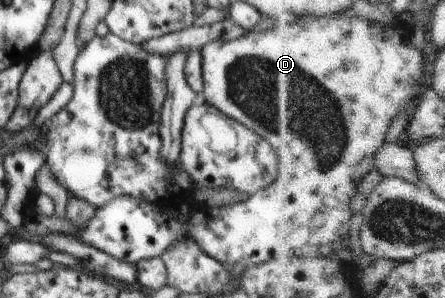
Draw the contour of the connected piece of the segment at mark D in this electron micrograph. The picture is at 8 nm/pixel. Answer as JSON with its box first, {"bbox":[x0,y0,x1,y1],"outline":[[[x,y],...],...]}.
{"bbox":[24,16,425,269],"outline":[[[325,16],[321,18],[309,17],[307,19],[301,19],[299,22],[291,25],[273,26],[267,30],[261,30],[261,32],[251,31],[243,32],[242,36],[238,37],[238,40],[233,41],[213,41],[210,44],[205,45],[201,49],[202,57],[202,76],[203,76],[203,93],[205,96],[205,103],[211,104],[214,108],[217,108],[220,112],[223,112],[225,116],[237,120],[242,127],[249,128],[252,132],[257,132],[258,136],[269,140],[269,145],[273,148],[275,153],[281,154],[281,179],[273,180],[269,188],[254,193],[251,196],[251,200],[245,200],[245,202],[238,202],[237,204],[231,204],[230,206],[221,206],[221,208],[209,207],[207,204],[195,203],[192,208],[192,215],[181,216],[179,210],[164,209],[161,204],[151,204],[151,202],[145,202],[145,200],[139,200],[139,198],[133,198],[133,196],[119,196],[119,198],[113,198],[111,202],[107,202],[105,206],[95,210],[93,218],[87,222],[85,228],[73,224],[67,216],[59,217],[56,214],[53,216],[43,216],[43,214],[34,214],[31,217],[27,217],[24,225],[27,228],[29,234],[35,234],[35,236],[49,236],[49,234],[69,234],[71,238],[79,238],[83,244],[91,244],[95,246],[99,252],[105,252],[117,260],[125,260],[133,265],[139,263],[139,260],[143,258],[159,258],[161,257],[167,248],[177,242],[177,240],[183,240],[185,236],[189,236],[191,240],[195,240],[201,250],[211,256],[214,260],[221,262],[225,268],[233,268],[233,266],[243,266],[244,269],[251,268],[251,266],[259,266],[267,260],[281,260],[281,258],[293,258],[295,256],[301,257],[313,257],[313,256],[327,256],[337,257],[341,254],[342,250],[349,249],[351,246],[351,220],[355,211],[351,209],[351,198],[357,198],[358,184],[369,174],[371,171],[375,171],[377,166],[377,154],[381,151],[381,148],[385,148],[387,144],[387,134],[389,134],[389,128],[401,111],[406,111],[409,107],[409,103],[416,98],[421,98],[420,86],[423,79],[425,67],[425,60],[423,59],[423,49],[417,49],[412,43],[415,27],[411,28],[411,24],[407,24],[405,20],[397,18],[395,24],[383,24],[383,22],[373,22],[369,18],[351,18],[351,16]]]}

